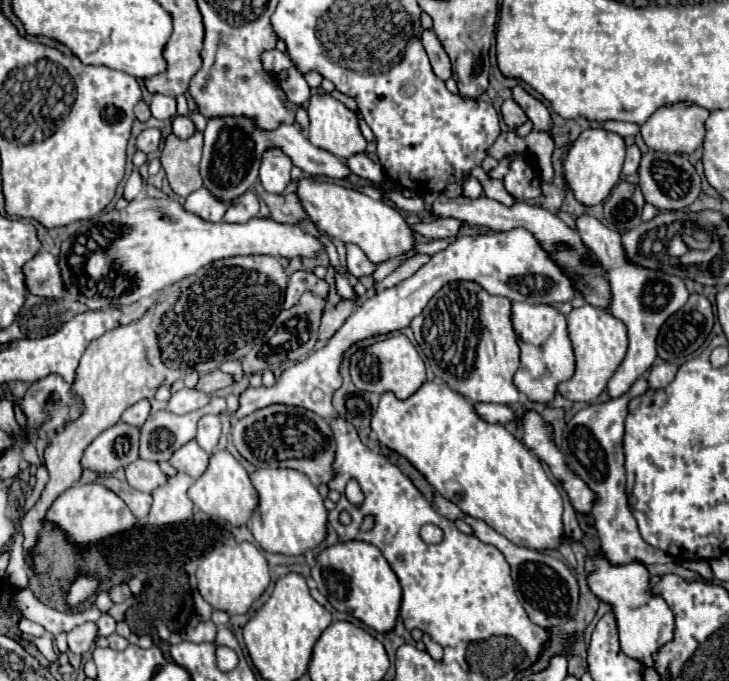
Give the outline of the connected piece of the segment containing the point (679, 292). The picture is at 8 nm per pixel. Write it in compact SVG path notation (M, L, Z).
M588 214L578 216L576 218L576 232L582 238L582 242L586 244L586 248L590 248L590 252L608 270L608 282L610 282L610 292L612 292L610 312L612 312L612 316L622 320L626 324L626 328L628 328L630 344L628 344L626 358L620 364L620 368L614 372L612 380L608 382L610 396L618 398L630 388L630 384L636 378L640 378L642 374L646 374L652 368L652 364L656 360L658 330L666 322L668 316L672 316L676 310L680 310L688 302L688 290L686 290L682 278L678 278L678 276L670 278L670 276L662 274L662 272L628 264L626 258L624 258L620 234L606 228L596 218L592 218Z

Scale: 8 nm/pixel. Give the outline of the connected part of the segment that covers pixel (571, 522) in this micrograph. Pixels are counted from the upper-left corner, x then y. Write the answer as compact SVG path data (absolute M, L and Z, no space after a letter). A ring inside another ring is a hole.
M562 491L561 494L564 502L564 512L562 518L564 524L564 532L566 532L566 535L571 538L581 540L584 537L584 532L579 525L576 517L576 512L572 508L566 492Z

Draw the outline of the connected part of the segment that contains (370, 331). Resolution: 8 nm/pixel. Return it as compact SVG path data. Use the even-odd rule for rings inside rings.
M510 230L510 232L496 232L496 234L478 234L478 236L460 236L450 242L450 246L438 254L434 254L416 274L406 278L404 282L396 284L390 290L374 294L368 298L358 312L354 310L352 316L340 326L340 330L316 352L312 352L306 360L296 362L294 366L286 368L276 380L274 386L248 386L240 394L240 406L234 412L236 418L244 418L260 408L272 404L288 404L288 406L302 406L316 412L322 418L332 418L332 394L342 386L340 364L344 352L350 350L354 344L388 334L394 330L404 330L410 326L412 318L416 318L428 300L448 282L454 280L472 280L486 288L490 294L504 296L512 302L530 302L530 304L562 304L574 300L580 292L576 290L576 280L570 278L560 264L552 258L550 252L544 252L536 238L528 230Z

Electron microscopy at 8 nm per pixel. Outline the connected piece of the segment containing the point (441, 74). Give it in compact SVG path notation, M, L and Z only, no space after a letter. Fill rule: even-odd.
M424 30L422 32L422 46L430 58L430 64L432 64L432 70L434 74L440 78L440 80L446 80L452 76L452 70L450 70L450 60L440 44L440 40L436 38L436 34L432 30Z

